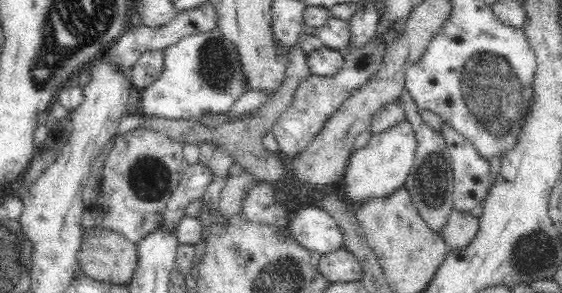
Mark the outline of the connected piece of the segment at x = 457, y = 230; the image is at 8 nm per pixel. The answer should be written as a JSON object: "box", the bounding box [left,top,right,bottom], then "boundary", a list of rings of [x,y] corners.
{"box":[440,207,478,248],"boundary":[[[453,207],[445,225],[440,229],[440,236],[447,247],[462,248],[469,245],[478,230],[478,218],[470,211],[459,211]]]}

